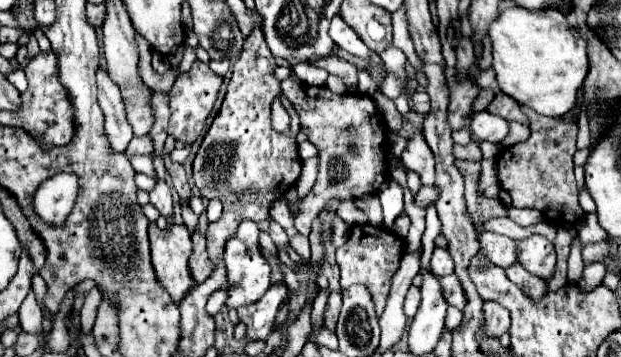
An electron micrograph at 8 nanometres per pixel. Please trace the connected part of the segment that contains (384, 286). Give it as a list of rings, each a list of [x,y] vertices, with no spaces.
[[[369,224],[353,226],[347,242],[341,248],[337,248],[337,264],[341,268],[341,290],[347,290],[347,286],[351,284],[367,286],[375,302],[375,314],[381,314],[385,308],[385,300],[389,296],[391,276],[397,270],[397,264],[389,260],[399,260],[399,254],[401,254],[401,242],[393,232]]]

